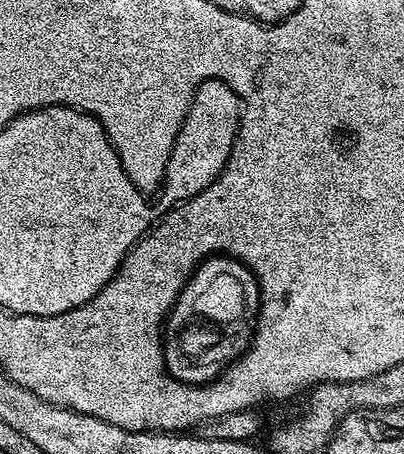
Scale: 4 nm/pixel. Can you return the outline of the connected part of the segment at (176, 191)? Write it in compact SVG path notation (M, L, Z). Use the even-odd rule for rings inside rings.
M207 81L198 87L168 160L166 189L168 185L168 197L172 203L189 201L194 194L206 191L206 187L216 181L236 142L241 112L240 97L225 81Z

